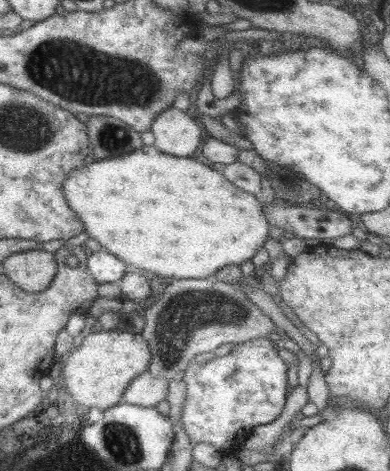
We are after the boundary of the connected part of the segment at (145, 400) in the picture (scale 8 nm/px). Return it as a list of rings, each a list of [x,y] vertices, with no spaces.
[[[146,371],[134,378],[124,391],[123,402],[150,408],[166,399],[169,382],[151,375],[150,372]]]

